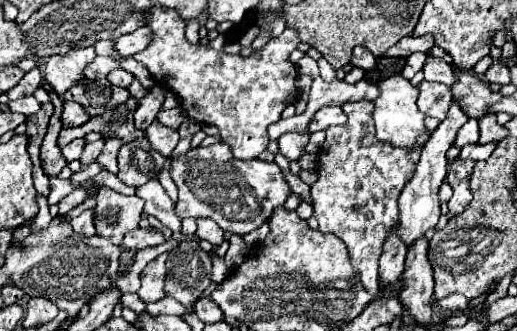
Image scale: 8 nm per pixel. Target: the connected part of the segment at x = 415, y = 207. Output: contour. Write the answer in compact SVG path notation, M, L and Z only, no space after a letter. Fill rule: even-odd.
M452 101L448 117L438 125L438 129L430 135L428 143L422 147L422 155L420 161L416 165L416 173L410 179L410 183L406 185L406 189L400 195L398 201L398 209L400 209L400 225L398 225L398 237L410 247L416 239L424 237L428 229L432 229L438 219L440 219L440 201L438 201L438 189L446 177L448 171L448 159L446 159L446 151L454 145L454 137L458 133L458 129L468 121L470 117L466 115L466 111L460 107L458 101Z

